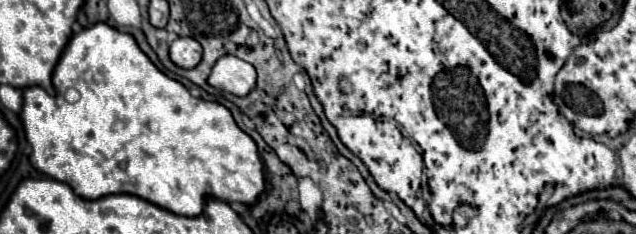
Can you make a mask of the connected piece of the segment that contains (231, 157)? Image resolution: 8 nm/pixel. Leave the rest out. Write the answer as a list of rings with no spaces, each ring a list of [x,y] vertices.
[[[95,23],[75,33],[55,65],[53,87],[57,89],[55,95],[37,85],[23,89],[19,119],[33,147],[29,161],[41,173],[67,183],[83,199],[129,193],[175,215],[197,217],[203,211],[205,197],[247,205],[265,189],[257,145],[235,125],[229,109],[195,99],[185,85],[163,75],[129,33],[121,33],[107,23]]]

